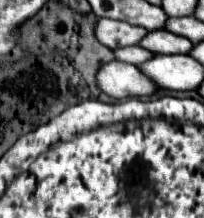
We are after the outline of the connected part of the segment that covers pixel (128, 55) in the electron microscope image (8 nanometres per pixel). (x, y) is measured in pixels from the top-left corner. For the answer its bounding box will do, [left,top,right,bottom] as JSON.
[114,46,154,66]

